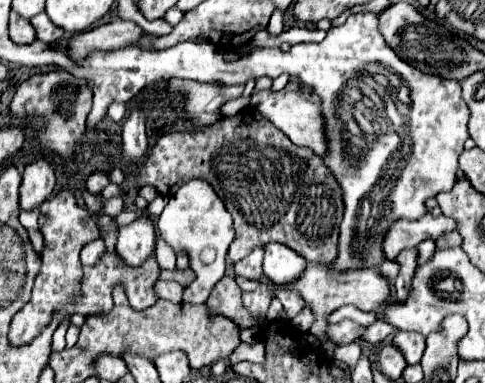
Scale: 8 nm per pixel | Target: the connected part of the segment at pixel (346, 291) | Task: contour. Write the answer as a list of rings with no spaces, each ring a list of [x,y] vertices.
[[[308,264],[298,280],[294,280],[294,282],[290,282],[286,286],[280,286],[280,288],[296,290],[304,298],[304,301],[310,306],[312,314],[315,315],[315,321],[307,333],[311,333],[314,336],[322,336],[322,341],[329,339],[326,318],[332,312],[336,312],[340,306],[354,304],[356,308],[360,308],[364,312],[370,312],[370,310],[374,310],[378,306],[384,306],[388,296],[390,296],[388,280],[382,278],[376,270],[360,268],[360,270],[336,272],[328,264]]]

